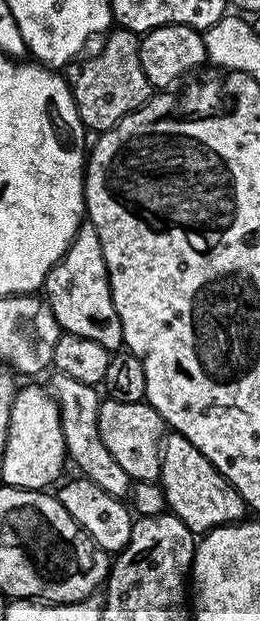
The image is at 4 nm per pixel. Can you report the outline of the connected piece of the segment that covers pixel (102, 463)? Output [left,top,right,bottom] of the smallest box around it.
[49,373,133,498]

